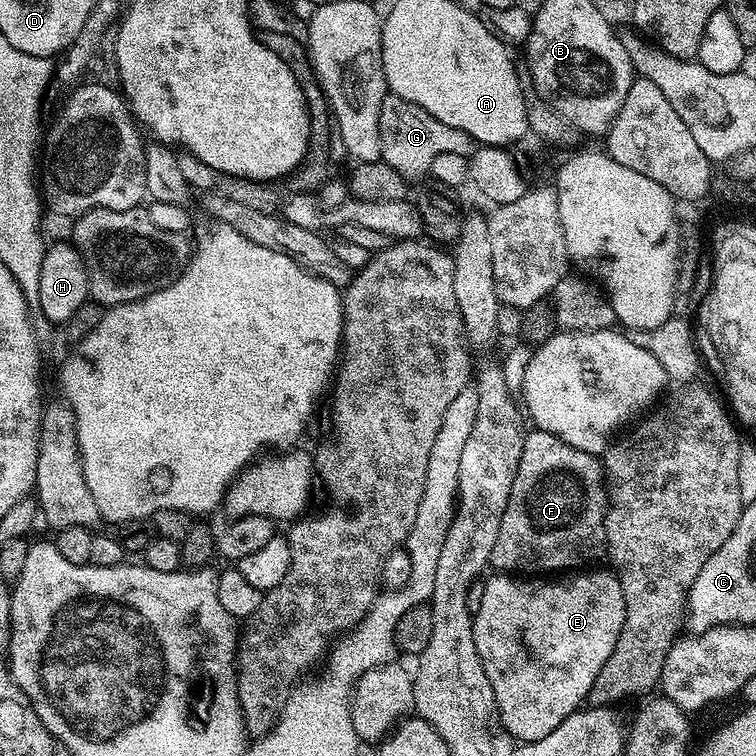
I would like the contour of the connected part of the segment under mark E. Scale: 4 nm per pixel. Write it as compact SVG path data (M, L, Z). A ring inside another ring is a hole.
M572 570L567 574L556 574L551 578L521 578L516 574L492 574L483 581L484 589L479 589L480 602L474 609L472 629L474 630L474 646L478 646L478 658L482 662L482 670L486 678L490 678L490 686L496 699L496 714L500 724L512 735L513 741L527 742L546 738L550 730L554 730L572 712L577 711L587 701L588 691L594 686L594 678L598 678L598 670L606 666L606 658L614 654L614 646L618 642L618 634L622 634L622 622L626 618L626 602L622 594L622 586L615 572L584 572L588 570Z

